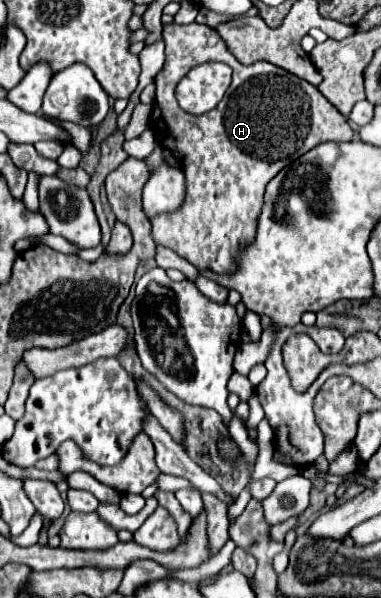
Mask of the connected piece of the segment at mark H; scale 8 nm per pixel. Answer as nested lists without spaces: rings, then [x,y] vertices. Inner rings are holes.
[[[191,23],[191,25],[163,25],[165,39],[165,55],[167,61],[163,69],[155,77],[157,97],[155,109],[151,113],[151,129],[157,135],[159,145],[163,147],[163,127],[175,139],[173,147],[183,151],[183,171],[187,177],[187,197],[179,211],[157,215],[151,219],[153,239],[169,249],[173,249],[179,257],[193,263],[197,269],[211,269],[215,273],[231,273],[233,257],[237,251],[245,247],[245,243],[253,241],[257,229],[257,217],[263,207],[265,185],[293,159],[305,155],[315,145],[325,141],[353,141],[355,133],[351,131],[347,117],[343,117],[311,83],[291,75],[289,71],[275,67],[267,61],[257,61],[253,65],[241,65],[225,47],[225,41],[219,33],[207,25]],[[207,61],[223,61],[233,69],[233,83],[227,89],[221,103],[203,115],[185,113],[175,99],[175,87],[181,77],[187,75],[193,67]]]

